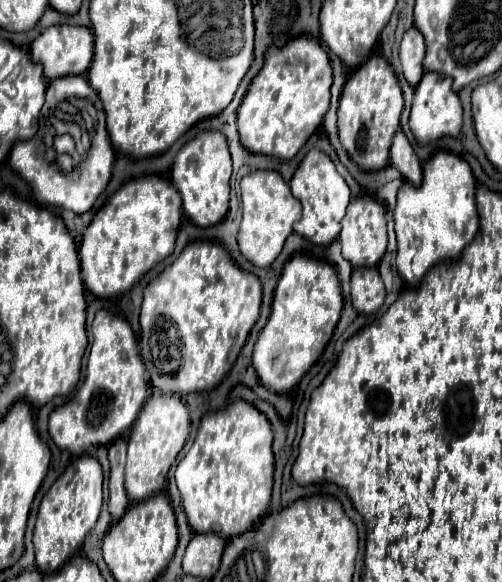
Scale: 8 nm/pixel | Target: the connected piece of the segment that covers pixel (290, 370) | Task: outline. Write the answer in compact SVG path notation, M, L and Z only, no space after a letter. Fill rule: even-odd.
M294 256L284 266L282 278L274 292L272 314L254 346L254 368L260 382L274 392L294 388L310 366L318 360L342 312L342 290L336 270L328 262L308 256Z

